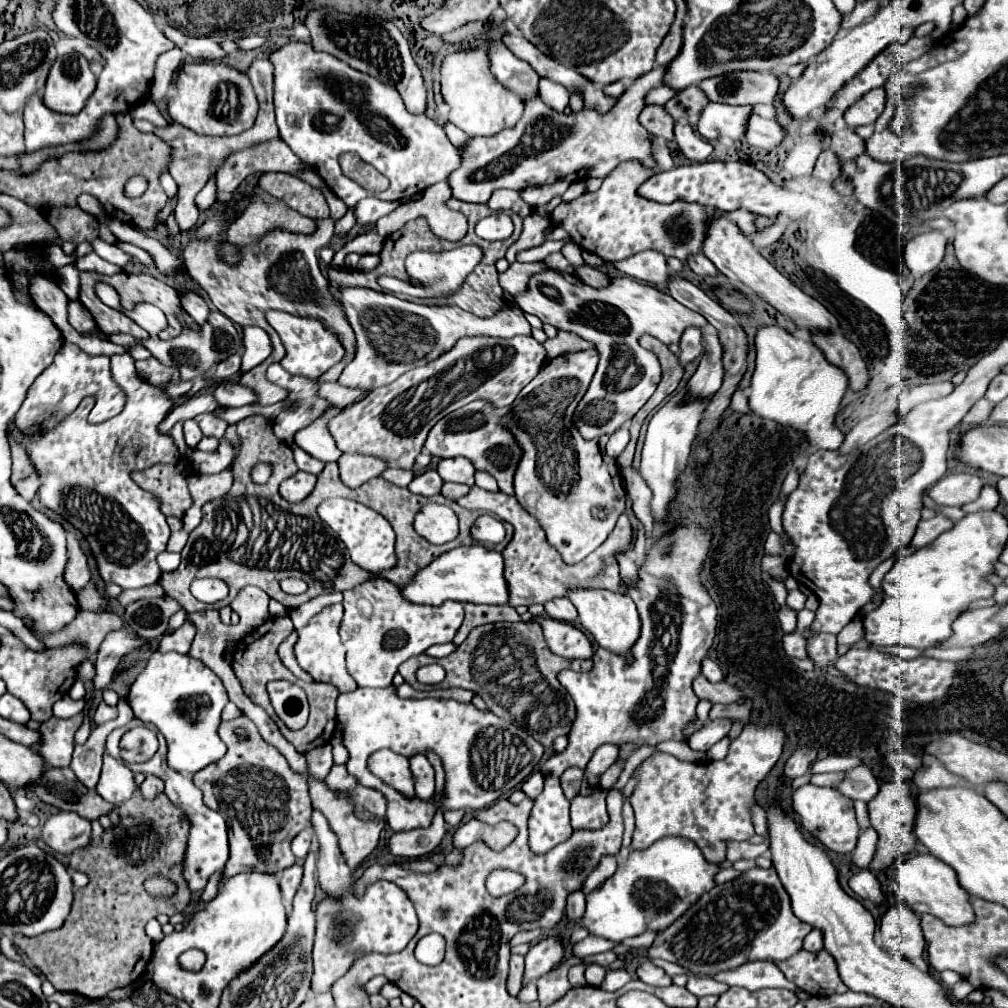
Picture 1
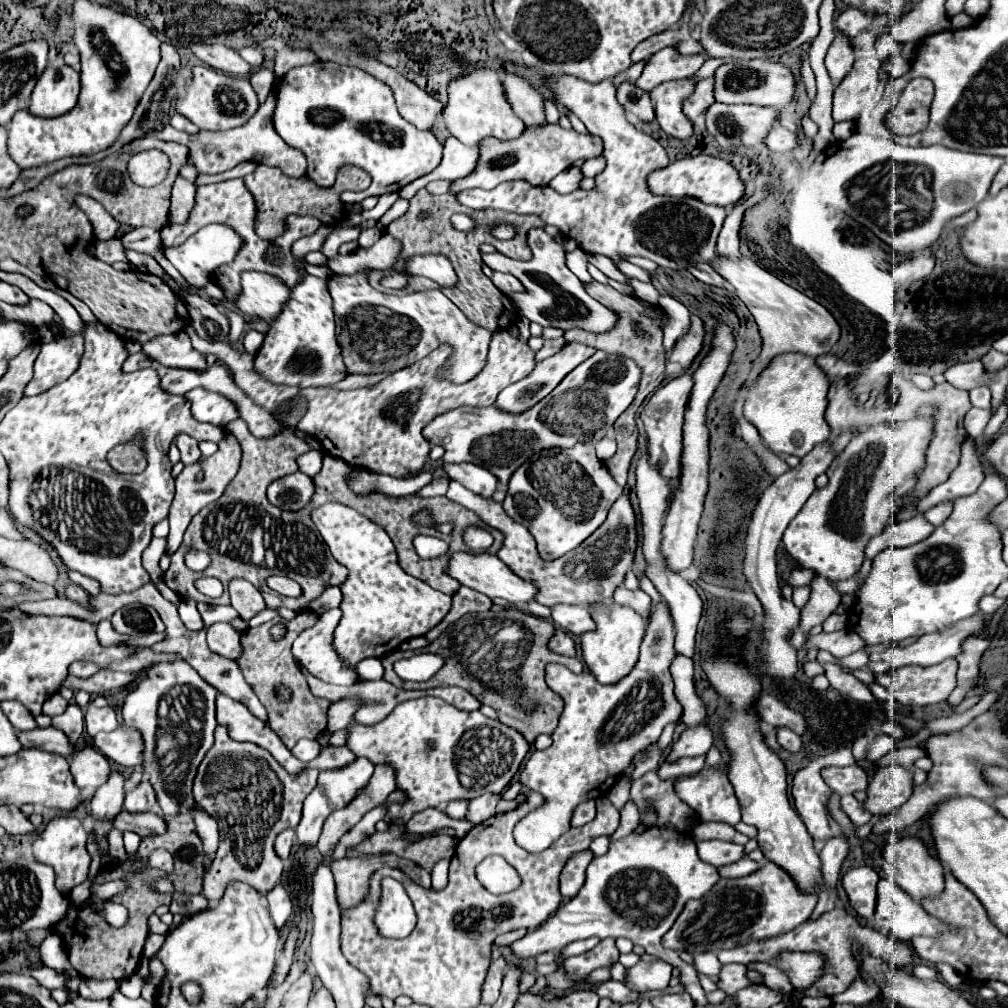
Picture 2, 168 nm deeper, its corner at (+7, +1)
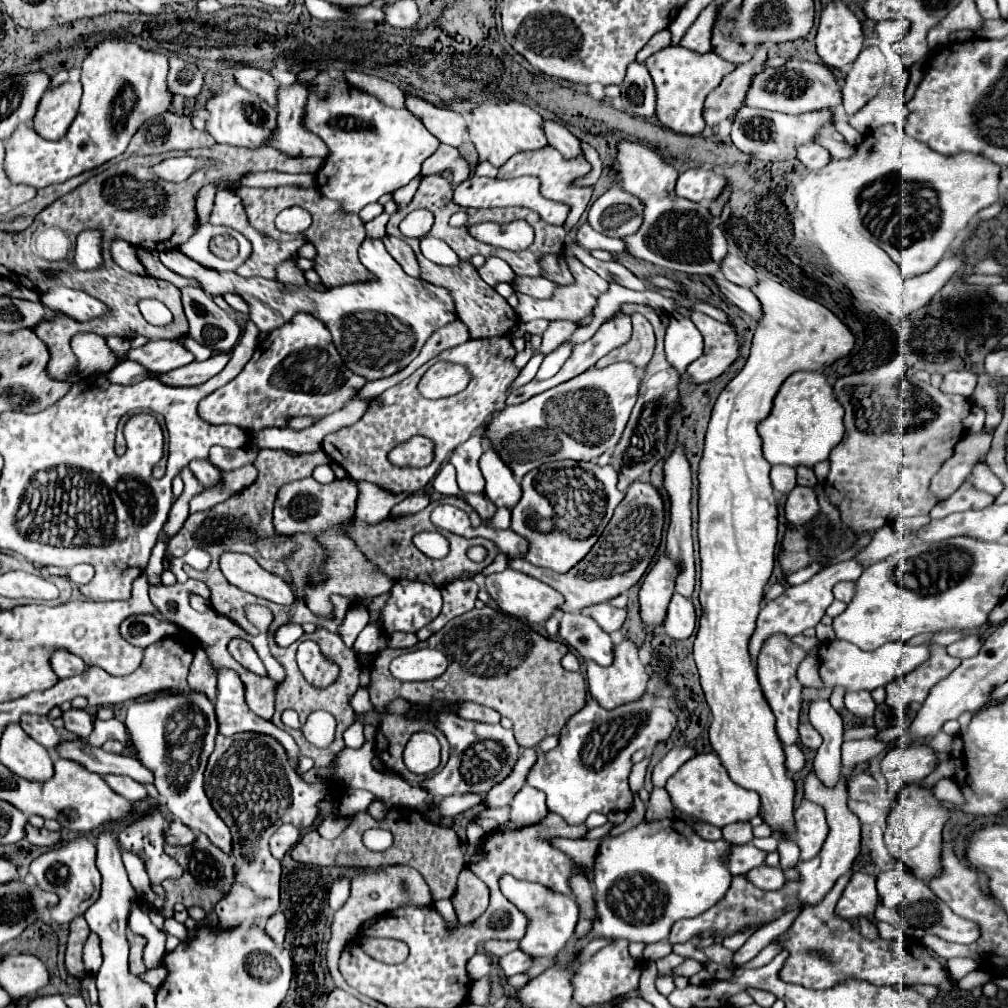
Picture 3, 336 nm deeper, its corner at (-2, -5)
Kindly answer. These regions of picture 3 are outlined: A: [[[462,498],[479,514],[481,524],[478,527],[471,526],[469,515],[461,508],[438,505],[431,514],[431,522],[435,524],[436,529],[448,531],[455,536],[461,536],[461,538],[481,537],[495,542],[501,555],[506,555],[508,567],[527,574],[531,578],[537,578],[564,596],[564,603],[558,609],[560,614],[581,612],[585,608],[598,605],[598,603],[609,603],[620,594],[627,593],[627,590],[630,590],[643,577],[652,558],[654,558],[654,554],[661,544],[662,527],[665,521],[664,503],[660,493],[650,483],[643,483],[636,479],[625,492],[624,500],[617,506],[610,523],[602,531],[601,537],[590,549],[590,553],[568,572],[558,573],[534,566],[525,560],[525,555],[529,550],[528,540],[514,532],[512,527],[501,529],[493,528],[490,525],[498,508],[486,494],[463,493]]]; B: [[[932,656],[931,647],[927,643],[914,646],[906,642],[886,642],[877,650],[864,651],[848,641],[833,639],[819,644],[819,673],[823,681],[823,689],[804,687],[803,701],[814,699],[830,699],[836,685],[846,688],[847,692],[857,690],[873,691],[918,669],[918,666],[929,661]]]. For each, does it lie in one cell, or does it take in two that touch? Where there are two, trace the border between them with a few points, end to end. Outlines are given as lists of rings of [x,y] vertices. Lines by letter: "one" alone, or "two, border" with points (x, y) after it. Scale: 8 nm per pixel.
A: one
B: one

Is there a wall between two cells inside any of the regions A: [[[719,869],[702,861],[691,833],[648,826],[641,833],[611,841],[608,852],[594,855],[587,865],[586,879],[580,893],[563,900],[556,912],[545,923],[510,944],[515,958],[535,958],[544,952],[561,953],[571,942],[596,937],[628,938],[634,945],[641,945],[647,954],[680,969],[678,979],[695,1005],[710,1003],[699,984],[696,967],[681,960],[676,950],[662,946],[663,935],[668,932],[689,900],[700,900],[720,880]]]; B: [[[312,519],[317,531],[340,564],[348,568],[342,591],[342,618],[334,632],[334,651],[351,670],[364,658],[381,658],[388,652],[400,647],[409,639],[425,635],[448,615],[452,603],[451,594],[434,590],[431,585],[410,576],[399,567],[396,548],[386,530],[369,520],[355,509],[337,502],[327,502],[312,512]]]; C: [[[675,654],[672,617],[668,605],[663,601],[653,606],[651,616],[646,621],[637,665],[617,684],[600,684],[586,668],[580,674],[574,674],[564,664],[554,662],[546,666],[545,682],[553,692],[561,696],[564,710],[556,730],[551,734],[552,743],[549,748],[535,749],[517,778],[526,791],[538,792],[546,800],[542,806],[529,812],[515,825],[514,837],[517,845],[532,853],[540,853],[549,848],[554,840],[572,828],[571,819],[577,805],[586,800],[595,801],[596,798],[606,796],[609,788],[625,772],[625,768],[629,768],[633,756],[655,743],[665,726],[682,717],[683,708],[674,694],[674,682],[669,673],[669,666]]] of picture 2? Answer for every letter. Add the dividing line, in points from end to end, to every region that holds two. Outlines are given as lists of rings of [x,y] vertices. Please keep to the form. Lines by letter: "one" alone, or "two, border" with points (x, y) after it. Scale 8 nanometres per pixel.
A: one
B: one
C: one

